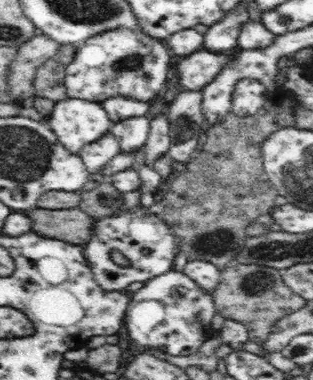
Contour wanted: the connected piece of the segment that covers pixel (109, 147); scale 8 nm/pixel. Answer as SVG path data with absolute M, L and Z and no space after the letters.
M108 131L104 138L90 143L78 152L78 155L90 174L98 174L102 173L107 168L107 164L121 152L117 140L113 138L111 131Z

